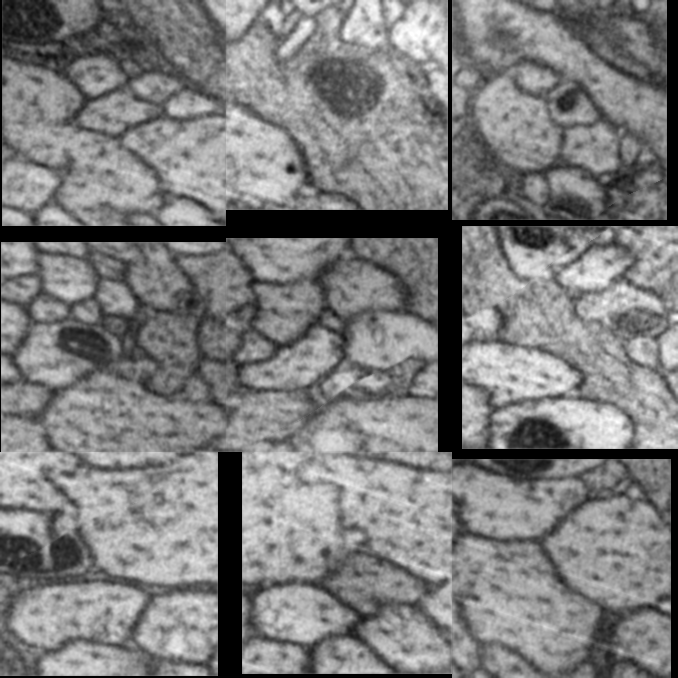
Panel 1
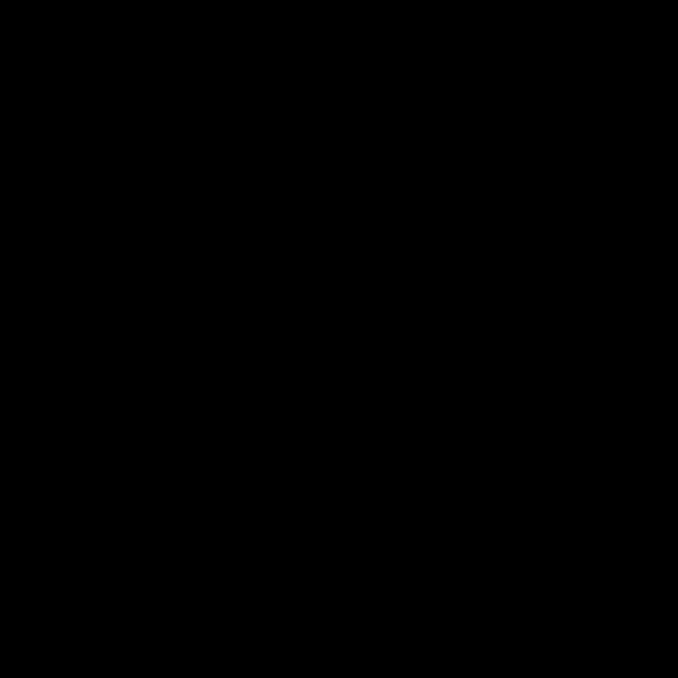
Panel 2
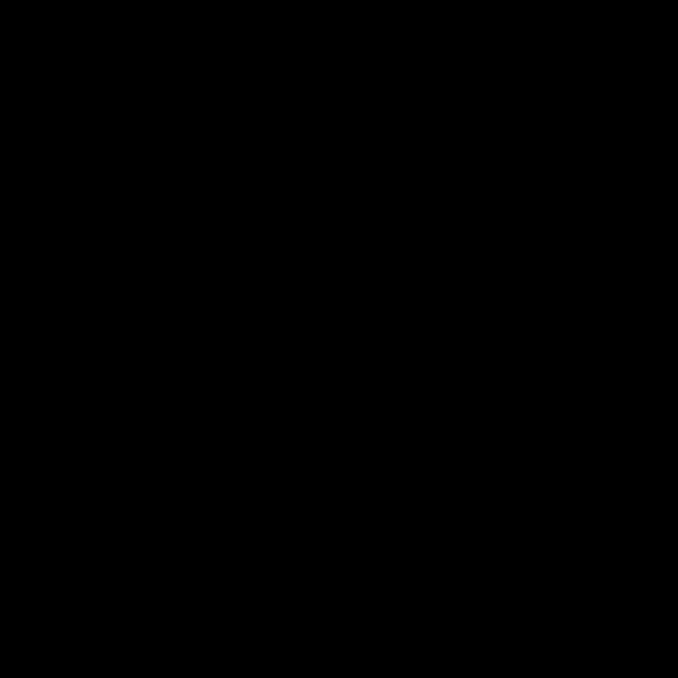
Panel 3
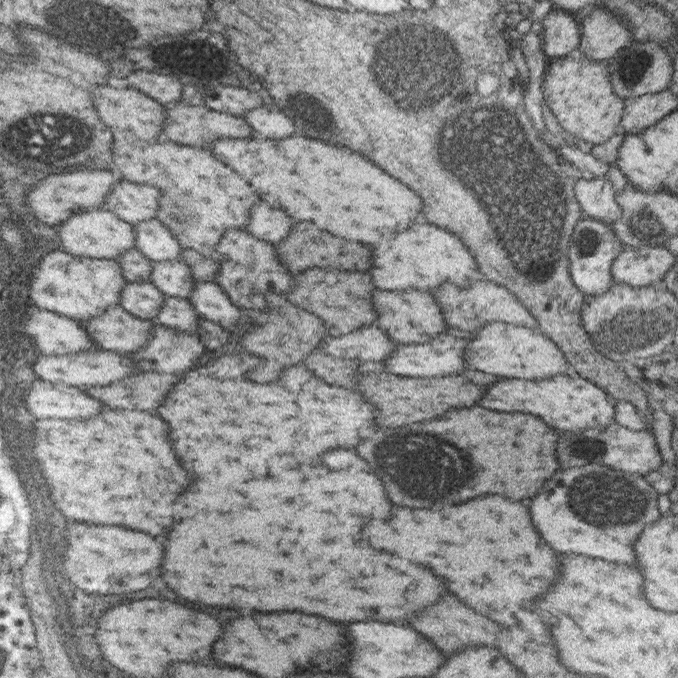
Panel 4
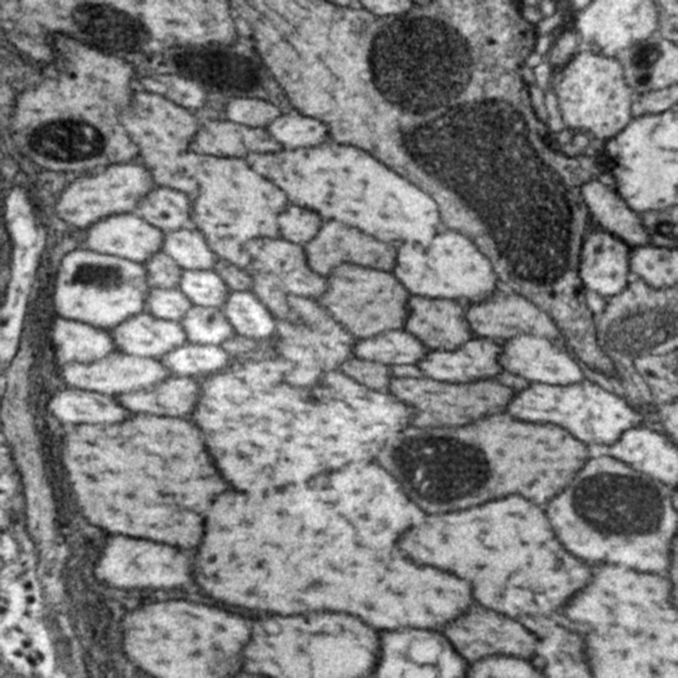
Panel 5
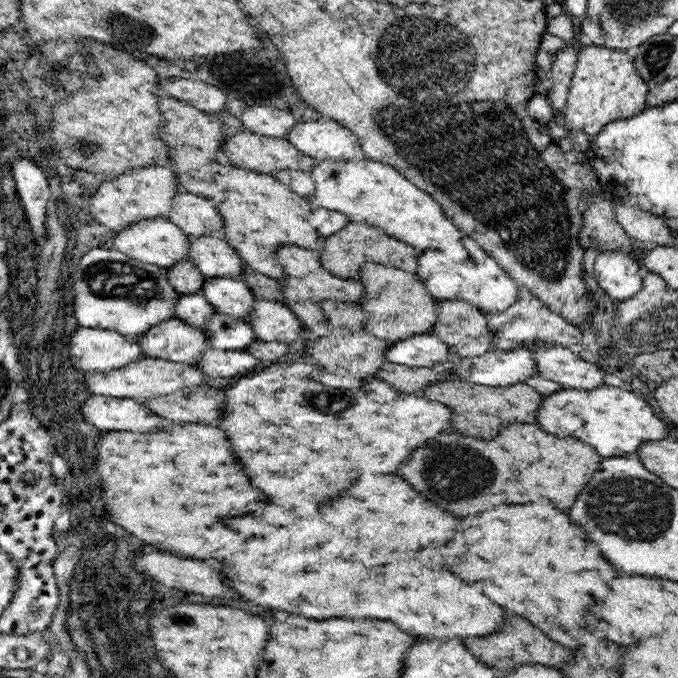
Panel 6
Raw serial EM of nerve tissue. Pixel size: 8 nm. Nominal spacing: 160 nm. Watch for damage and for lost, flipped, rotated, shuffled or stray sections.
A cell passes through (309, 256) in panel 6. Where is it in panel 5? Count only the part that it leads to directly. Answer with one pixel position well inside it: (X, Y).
(282, 270)

